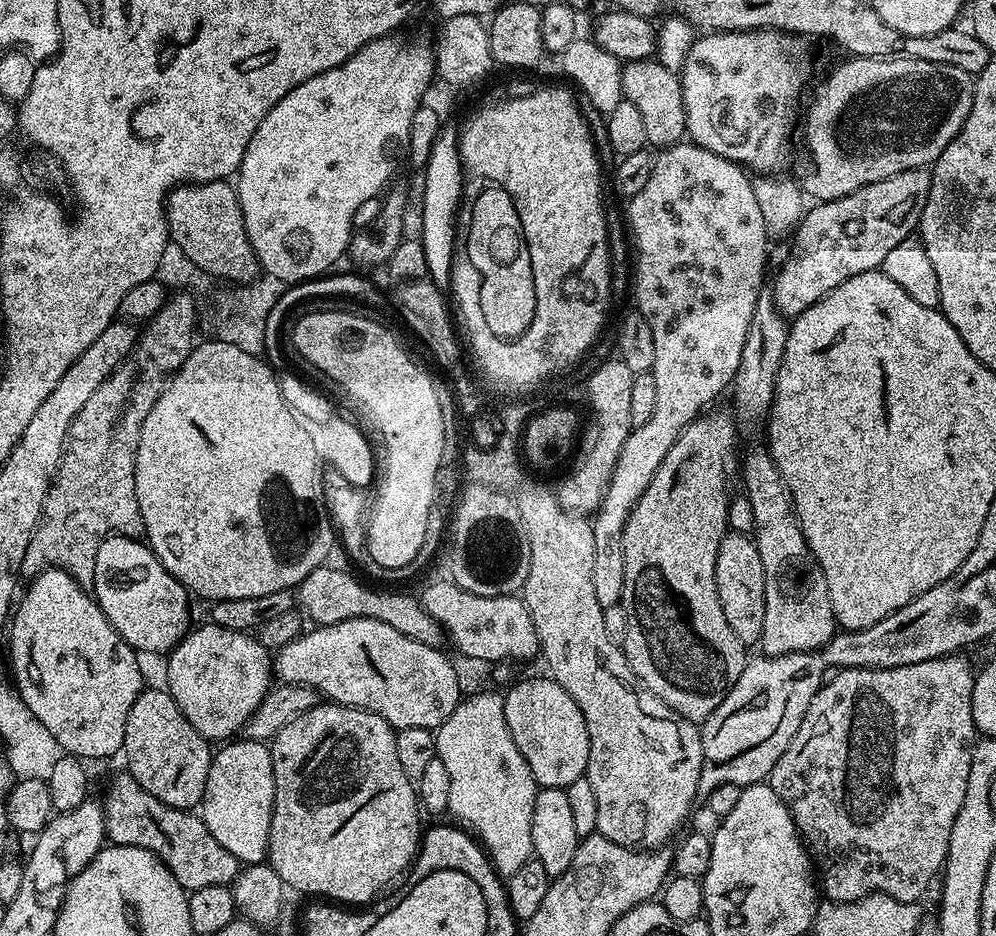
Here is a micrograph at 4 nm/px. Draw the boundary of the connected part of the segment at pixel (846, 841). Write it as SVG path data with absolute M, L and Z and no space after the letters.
M953 654L897 668L845 668L837 671L833 680L831 677L817 690L802 718L802 726L798 726L798 734L794 734L790 746L786 746L782 758L774 762L766 783L790 810L792 821L796 823L796 829L810 849L810 855L818 869L823 895L835 904L858 902L876 892L898 902L914 904L923 901L924 891L931 886L932 879L941 875L944 859L948 857L950 830L954 830L954 818L958 818L958 810L962 810L962 798L966 798L972 749L978 739L972 713L972 691L976 672L966 657L964 654Z

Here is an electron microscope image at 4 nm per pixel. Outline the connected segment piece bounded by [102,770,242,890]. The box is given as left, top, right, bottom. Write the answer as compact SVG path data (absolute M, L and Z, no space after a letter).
M126 770L112 780L108 797L103 797L104 831L112 844L134 846L157 856L174 874L174 878L185 890L202 886L231 885L242 867L238 858L230 854L206 830L203 819L187 808L166 806L154 794L150 794Z

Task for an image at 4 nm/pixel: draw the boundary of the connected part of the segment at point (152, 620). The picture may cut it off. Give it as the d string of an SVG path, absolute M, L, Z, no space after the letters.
M115 534L107 536L102 546L98 546L98 554L94 558L91 587L94 589L96 603L116 633L137 653L167 654L190 631L190 593L165 570L147 543Z

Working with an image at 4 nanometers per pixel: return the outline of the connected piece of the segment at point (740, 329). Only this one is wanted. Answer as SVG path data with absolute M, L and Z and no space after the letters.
M679 142L665 147L656 156L654 170L650 170L650 178L646 181L646 186L640 193L634 194L627 201L628 204L628 228L632 231L632 244L636 247L636 304L635 307L646 318L650 330L654 337L654 366L652 367L652 377L657 386L656 405L654 414L650 414L649 421L642 426L632 429L632 433L626 438L622 450L618 454L618 462L614 466L614 474L606 486L606 494L602 498L598 511L592 520L594 530L594 595L598 597L598 602L606 610L619 605L624 598L624 583L626 582L626 550L624 549L624 531L626 522L634 510L634 506L642 498L646 486L654 478L658 466L662 466L662 458L670 454L670 446L678 442L682 430L690 426L690 422L701 415L716 400L716 395L720 391L727 389L736 377L738 362L742 362L742 346L746 343L746 330L750 330L750 318L754 314L754 306L758 298L762 295L760 288L764 284L764 267L768 264L768 239L770 233L766 222L762 218L762 209L758 207L758 198L754 198L753 177L741 165L732 160L722 158L710 150L691 142Z

